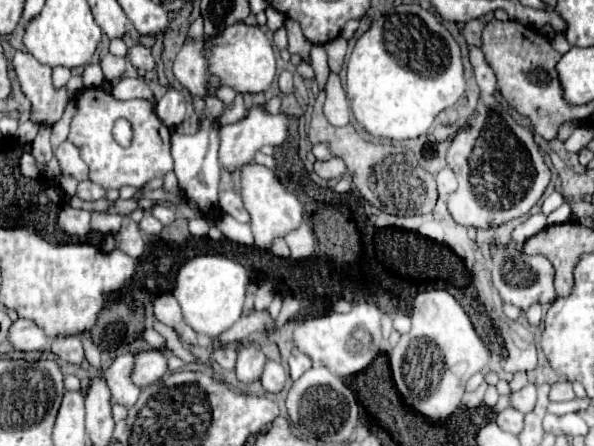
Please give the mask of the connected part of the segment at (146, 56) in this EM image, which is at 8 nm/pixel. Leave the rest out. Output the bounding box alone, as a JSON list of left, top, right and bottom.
[128,45,156,69]

